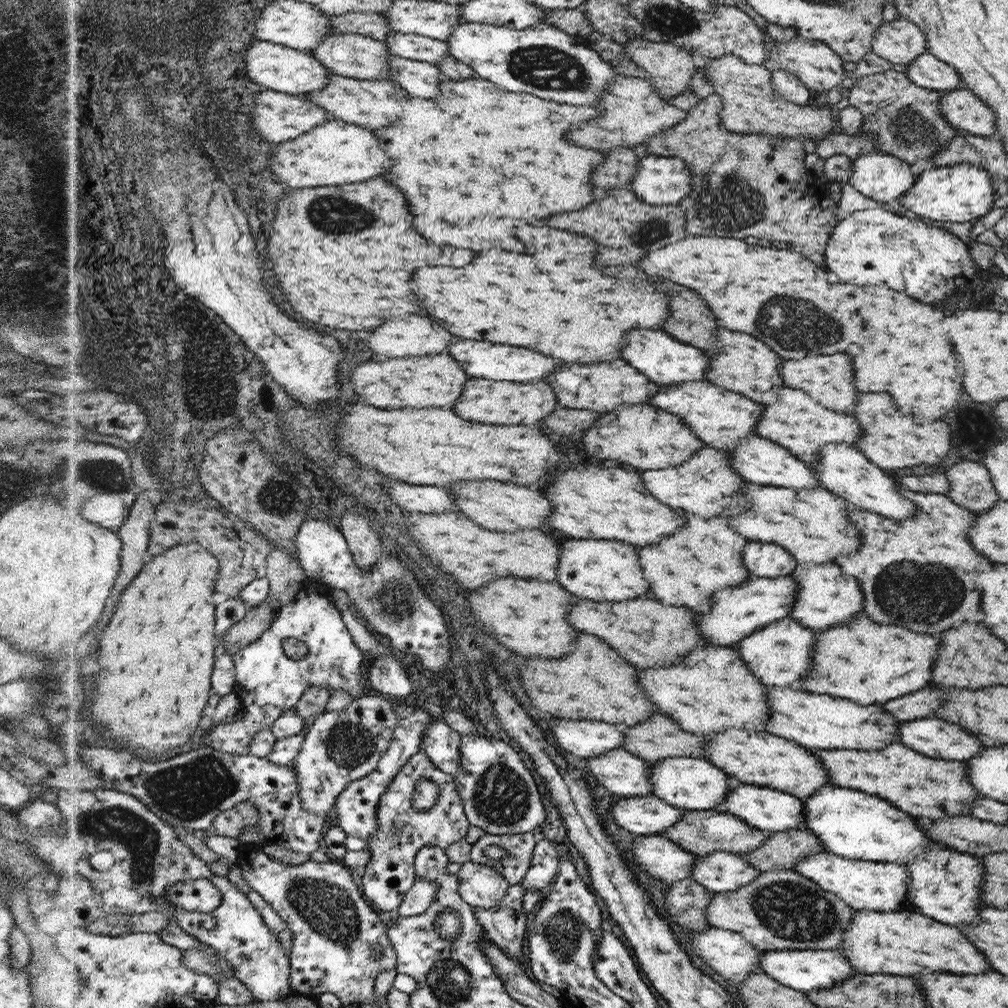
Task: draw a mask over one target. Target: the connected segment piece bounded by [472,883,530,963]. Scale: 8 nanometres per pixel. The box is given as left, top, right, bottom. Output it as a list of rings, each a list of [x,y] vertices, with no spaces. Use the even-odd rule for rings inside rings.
[[[522,883],[508,886],[505,897],[492,908],[472,906],[479,923],[486,928],[491,942],[505,952],[509,958],[522,963],[524,956],[524,937],[530,914],[524,910],[525,890]]]

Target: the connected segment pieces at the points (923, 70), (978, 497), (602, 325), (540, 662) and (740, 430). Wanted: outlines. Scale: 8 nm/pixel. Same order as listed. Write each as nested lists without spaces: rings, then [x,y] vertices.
[[[922,54],[906,67],[908,78],[911,78],[916,86],[940,92],[962,88],[962,80],[958,72],[932,54]]]
[[[956,462],[953,466],[943,469],[946,478],[950,481],[951,490],[946,492],[956,504],[975,513],[990,510],[999,500],[991,472],[980,462]]]
[[[520,226],[510,234],[514,240],[510,240],[510,246],[524,246],[522,252],[492,248],[482,250],[476,262],[464,268],[422,268],[416,274],[416,286],[424,306],[428,306],[424,314],[460,338],[520,344],[578,364],[620,358],[624,332],[632,328],[660,330],[668,318],[668,294],[658,292],[654,284],[646,282],[642,292],[630,290],[594,266],[598,250],[594,240],[566,230],[534,226]]]
[[[581,631],[575,642],[580,642],[580,650],[576,650],[576,654],[568,654],[568,658],[526,658],[528,668],[520,668],[520,676],[524,692],[532,698],[532,706],[555,718],[585,718],[622,728],[644,722],[658,712],[658,708],[644,696],[645,690],[638,686],[636,668],[618,656],[617,650],[612,650],[596,635]]]
[[[706,379],[659,385],[659,394],[652,396],[649,404],[678,415],[707,446],[723,451],[737,446],[747,436],[758,435],[757,424],[766,407],[744,395],[716,386]]]

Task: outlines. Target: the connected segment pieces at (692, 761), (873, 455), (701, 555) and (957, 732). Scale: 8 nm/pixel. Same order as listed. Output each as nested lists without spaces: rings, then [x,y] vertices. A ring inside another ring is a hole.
[[[672,757],[651,763],[651,781],[653,794],[664,802],[685,809],[717,810],[737,784],[726,771],[704,758]]]
[[[860,394],[860,406],[855,406],[855,410],[850,412],[850,415],[857,418],[857,421],[861,424],[863,428],[863,436],[852,444],[851,446],[856,447],[858,450],[861,450],[873,463],[876,463],[880,468],[884,470],[895,470],[896,468],[910,468],[910,466],[942,466],[942,460],[946,458],[946,456],[950,456],[950,452],[952,452],[952,442],[950,442],[950,424],[946,424],[946,422],[942,422],[942,420],[937,420],[936,422],[930,422],[930,420],[926,420],[926,418],[916,418],[916,416],[906,416],[906,414],[902,414],[900,410],[898,410],[898,406],[896,406],[896,402],[892,400],[892,396],[890,396],[890,400],[888,400],[888,394]]]
[[[688,514],[688,526],[682,526],[682,530],[678,530],[670,540],[640,550],[644,570],[648,570],[648,578],[652,578],[650,596],[665,606],[687,607],[696,610],[696,614],[708,612],[710,598],[716,592],[752,580],[742,560],[742,548],[748,542],[743,535],[736,534],[726,516],[704,520]]]
[[[936,716],[901,722],[897,725],[897,742],[930,758],[953,761],[964,761],[979,756],[984,747],[981,740],[969,733],[968,729]]]

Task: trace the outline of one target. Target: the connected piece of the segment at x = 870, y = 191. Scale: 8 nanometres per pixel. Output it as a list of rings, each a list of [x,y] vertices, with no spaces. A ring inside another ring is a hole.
[[[884,152],[860,154],[853,160],[852,188],[876,202],[896,202],[912,189],[916,170],[904,159]]]

